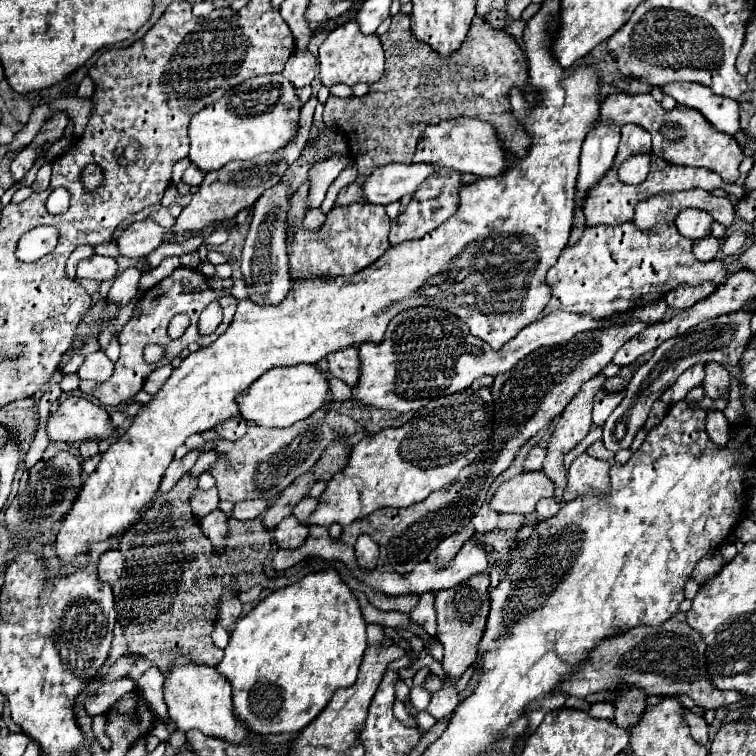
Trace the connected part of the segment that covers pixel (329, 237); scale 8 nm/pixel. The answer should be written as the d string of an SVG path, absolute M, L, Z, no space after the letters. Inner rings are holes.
M308 180L292 194L288 222L296 222L294 244L288 246L290 256L290 276L292 278L320 278L320 276L352 276L362 268L374 264L388 250L388 230L390 218L386 214L386 206L358 202L342 208L334 208L332 218L324 222L324 226L316 232L300 230L302 212L306 210L308 196Z

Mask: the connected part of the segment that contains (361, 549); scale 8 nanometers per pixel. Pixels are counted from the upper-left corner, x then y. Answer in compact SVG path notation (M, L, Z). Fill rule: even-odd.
M360 536L354 550L356 550L356 558L360 562L360 568L374 570L376 562L378 562L378 552L380 552L378 544L370 536Z

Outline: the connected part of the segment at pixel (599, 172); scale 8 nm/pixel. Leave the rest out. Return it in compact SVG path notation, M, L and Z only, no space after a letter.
M598 124L584 140L580 154L580 172L576 182L576 194L584 198L600 178L604 178L614 162L620 142L620 128Z

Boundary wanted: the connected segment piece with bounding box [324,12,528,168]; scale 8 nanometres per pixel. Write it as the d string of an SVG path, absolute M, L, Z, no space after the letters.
M398 12L392 18L392 26L386 34L380 36L382 46L386 50L386 70L380 82L370 86L370 92L364 96L352 96L352 98L338 98L330 96L324 104L324 122L336 124L348 138L350 156L354 158L356 166L364 166L364 162L376 162L376 166L384 166L390 162L412 162L416 142L424 130L426 124L436 124L440 120L452 120L460 116L484 120L494 126L498 140L504 144L504 148L512 150L512 154L526 154L528 136L518 126L518 122L510 114L508 104L508 90L512 86L528 88L528 66L522 48L518 46L516 38L510 36L504 28L494 28L484 16L476 16L472 20L470 32L462 46L452 52L450 56L440 56L434 52L428 44L414 38L410 30L410 14Z

